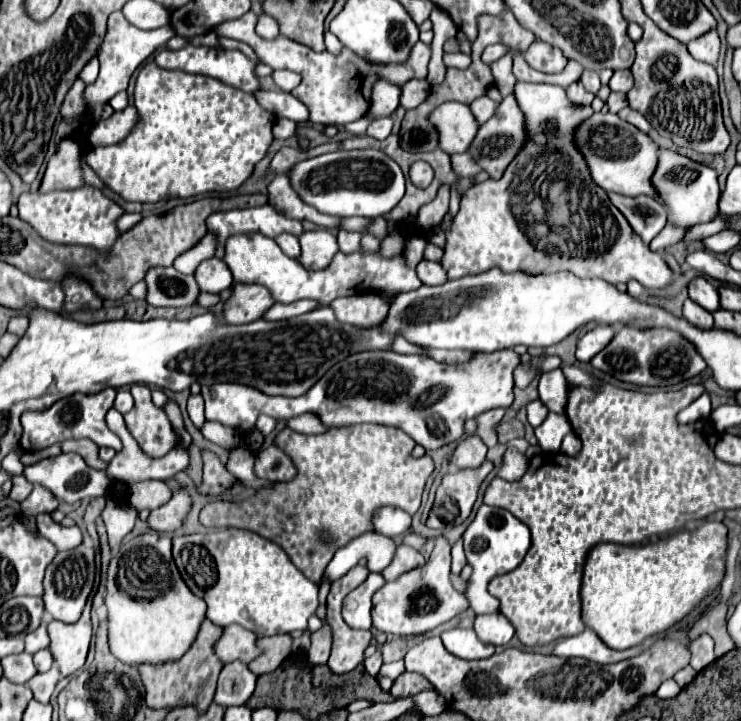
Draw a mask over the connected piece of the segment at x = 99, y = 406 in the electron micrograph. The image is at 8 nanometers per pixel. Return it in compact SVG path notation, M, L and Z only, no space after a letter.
M105 388L97 394L81 394L79 392L79 394L73 394L73 396L67 396L59 402L55 402L47 410L25 412L21 416L21 424L23 424L23 436L19 442L21 448L27 452L33 452L33 450L39 450L39 448L43 450L47 446L53 446L55 442L63 442L69 438L89 438L97 446L109 446L115 452L121 452L123 450L121 438L113 430L109 430L109 426L105 422L105 414L113 406L115 396L117 396L115 388Z

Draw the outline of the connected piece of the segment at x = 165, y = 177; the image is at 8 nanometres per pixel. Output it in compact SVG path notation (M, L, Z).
M149 62L141 68L137 84L135 84L135 108L139 112L139 124L135 126L135 130L131 132L131 136L127 136L123 142L113 144L113 146L101 146L101 148L91 148L85 154L85 164L89 168L93 168L93 172L99 176L99 180L111 188L113 192L117 192L121 198L129 200L129 202L157 202L161 198L191 198L191 196L199 196L199 194L211 192L231 192L237 190L253 172L253 166L267 154L267 148L273 142L271 136L271 128L275 124L275 116L271 112L267 112L265 108L259 106L259 102L255 100L255 96L239 92L239 88L227 88L227 84L219 84L219 80L211 80L209 76L191 76L185 72L175 72L175 70L163 70L159 68L155 62Z

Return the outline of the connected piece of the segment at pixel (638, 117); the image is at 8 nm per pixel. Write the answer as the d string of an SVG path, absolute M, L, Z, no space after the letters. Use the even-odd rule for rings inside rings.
M623 108L621 112L619 112L619 116L623 118L623 120L627 120L629 124L633 124L633 126L637 126L639 130L643 130L645 134L651 130L651 124L647 122L647 118L643 116L643 114L639 114L639 112L635 112L633 108Z

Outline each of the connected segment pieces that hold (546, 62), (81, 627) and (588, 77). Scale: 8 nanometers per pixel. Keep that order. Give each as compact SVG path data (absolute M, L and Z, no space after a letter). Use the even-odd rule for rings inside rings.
M535 40L525 52L523 52L523 58L527 60L527 64L539 72L545 72L545 74L555 74L555 72L561 72L567 64L567 58L563 56L563 52L547 42L541 42L541 40Z
M87 604L87 608L83 610L83 616L79 618L79 622L65 624L65 622L53 620L47 626L49 638L51 638L49 648L63 676L75 674L85 664L89 644L91 644L91 634L93 634L89 612L91 612L91 604Z
M585 70L585 72L583 72L581 82L583 82L583 86L585 86L589 92L593 92L593 94L597 94L599 88L601 88L599 74L597 74L597 72L591 72L591 70Z

